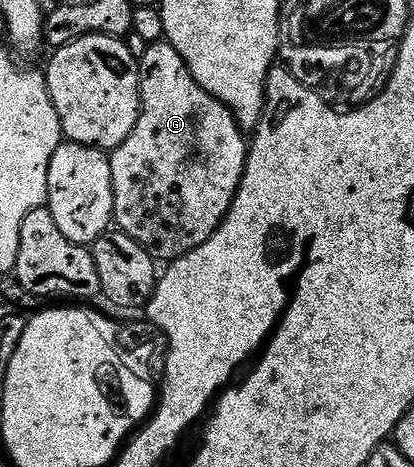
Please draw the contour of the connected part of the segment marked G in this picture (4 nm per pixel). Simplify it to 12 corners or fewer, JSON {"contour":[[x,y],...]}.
{"contour":[[169,43],[109,154],[113,224],[169,263],[228,215],[248,141]]}

